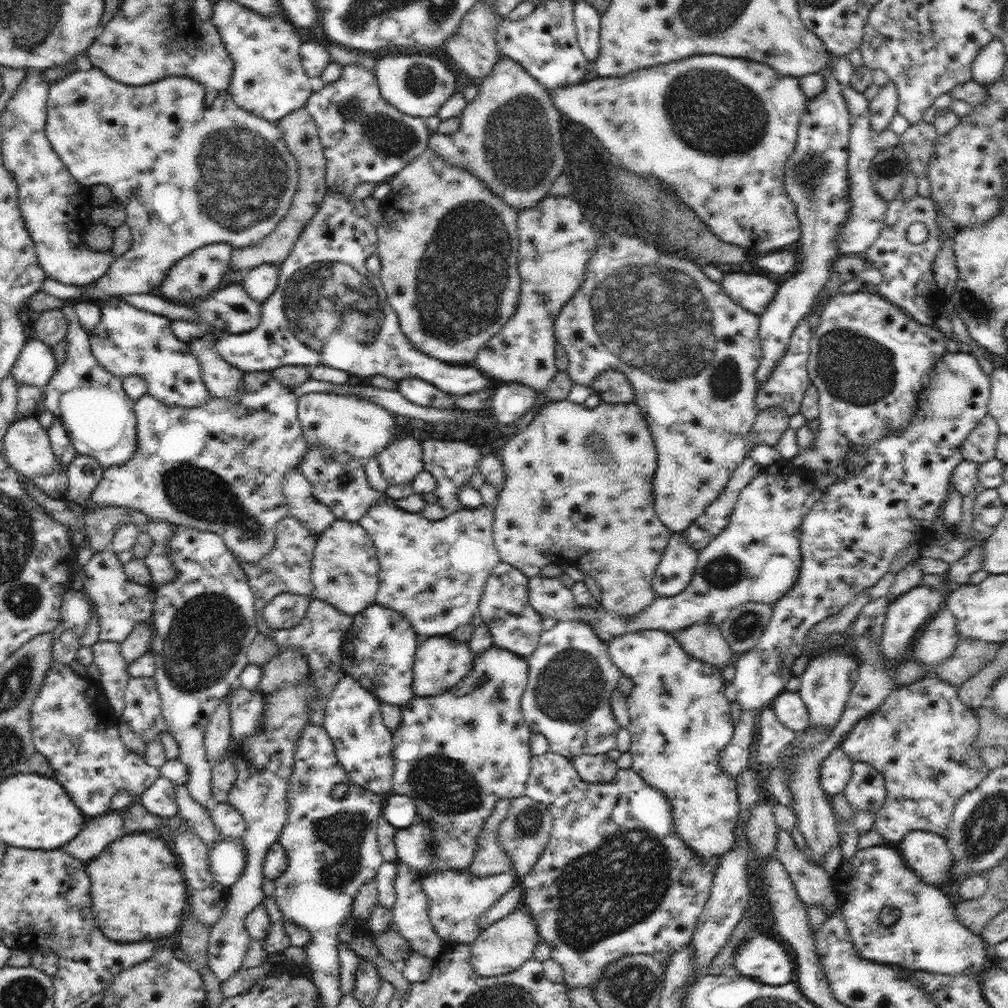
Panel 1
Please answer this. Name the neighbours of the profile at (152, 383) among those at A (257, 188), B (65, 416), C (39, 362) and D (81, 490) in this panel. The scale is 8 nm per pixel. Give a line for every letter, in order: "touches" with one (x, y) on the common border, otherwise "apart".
A: touches (107, 296)
B: touches (98, 361)
C: apart
D: apart

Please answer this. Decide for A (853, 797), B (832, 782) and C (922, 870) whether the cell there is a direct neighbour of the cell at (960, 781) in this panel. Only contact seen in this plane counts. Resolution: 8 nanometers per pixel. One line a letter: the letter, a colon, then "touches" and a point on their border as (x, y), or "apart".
A: touches (883, 779)
B: touches (846, 753)
C: touches (923, 830)

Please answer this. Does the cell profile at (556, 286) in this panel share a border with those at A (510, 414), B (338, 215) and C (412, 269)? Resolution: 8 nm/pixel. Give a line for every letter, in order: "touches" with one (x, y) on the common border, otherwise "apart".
A: touches (520, 383)
B: touches (483, 374)
C: touches (519, 293)

